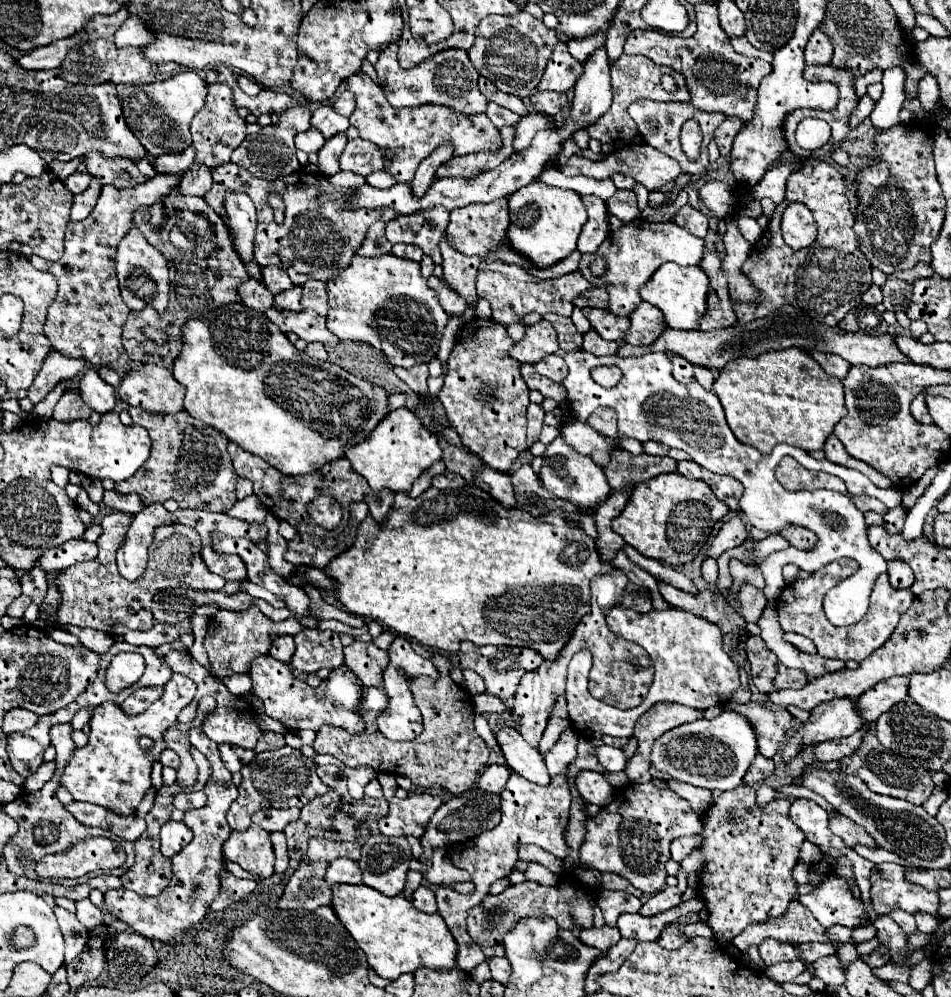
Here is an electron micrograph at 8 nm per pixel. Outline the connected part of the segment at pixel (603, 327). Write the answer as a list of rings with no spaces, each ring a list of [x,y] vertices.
[[[584,308],[584,316],[590,320],[592,328],[602,336],[604,340],[616,340],[622,342],[622,334],[630,326],[628,318],[614,316],[610,310],[600,310],[600,308]]]

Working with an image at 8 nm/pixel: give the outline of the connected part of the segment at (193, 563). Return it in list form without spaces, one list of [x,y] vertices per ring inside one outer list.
[[[110,512],[102,518],[104,534],[98,538],[100,554],[96,560],[86,564],[74,564],[58,576],[58,588],[62,592],[62,608],[58,610],[58,620],[62,624],[88,626],[110,636],[122,636],[128,630],[150,630],[154,626],[154,618],[150,612],[152,596],[166,588],[186,586],[194,590],[222,590],[224,580],[214,576],[200,558],[200,538],[190,526],[172,524],[162,526],[156,532],[154,544],[150,548],[150,560],[146,568],[146,576],[136,582],[128,582],[118,574],[116,568],[116,552],[124,542],[124,536],[132,524],[134,516],[126,512]]]

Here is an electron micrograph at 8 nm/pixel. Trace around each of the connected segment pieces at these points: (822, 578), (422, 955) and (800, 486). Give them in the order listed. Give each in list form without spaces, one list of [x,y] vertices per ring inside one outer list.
[[[838,558],[834,562],[830,562],[828,566],[820,568],[818,572],[810,574],[806,580],[796,580],[794,584],[788,584],[780,598],[776,600],[776,608],[778,608],[778,616],[780,616],[780,626],[784,632],[796,632],[802,634],[806,638],[810,638],[816,648],[818,654],[824,658],[840,658],[840,660],[856,660],[862,662],[864,658],[868,658],[876,648],[880,648],[890,634],[894,632],[900,616],[910,608],[914,594],[910,590],[896,590],[890,586],[888,576],[882,576],[882,582],[876,582],[876,588],[872,592],[870,598],[870,608],[866,612],[866,616],[856,622],[854,626],[846,626],[846,628],[838,628],[834,624],[828,622],[828,618],[824,616],[822,610],[822,598],[826,594],[826,590],[834,588],[836,582],[845,579],[854,574],[858,570],[856,560],[852,558]]]
[[[336,884],[332,888],[332,902],[334,914],[356,940],[358,948],[366,954],[370,968],[386,978],[396,980],[404,972],[416,972],[422,966],[428,968],[454,968],[454,938],[442,916],[438,912],[424,914],[412,906],[410,900],[404,896],[388,898],[374,888],[360,884],[360,886],[346,886]]]
[[[784,458],[776,468],[776,478],[790,490],[814,490],[814,488],[828,488],[840,494],[846,494],[846,486],[832,474],[826,472],[812,472],[802,468],[794,458]]]

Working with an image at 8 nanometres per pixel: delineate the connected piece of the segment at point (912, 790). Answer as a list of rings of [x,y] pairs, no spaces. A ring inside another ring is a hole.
[[[870,730],[866,732],[864,740],[862,740],[862,748],[858,752],[854,752],[852,756],[840,760],[840,770],[846,772],[846,774],[854,774],[854,776],[860,776],[864,780],[864,784],[876,792],[876,794],[884,794],[884,796],[894,796],[894,798],[902,798],[902,800],[908,800],[916,806],[922,806],[928,796],[932,794],[934,790],[934,782],[928,774],[928,770],[924,768],[910,768],[906,764],[904,758],[900,758],[898,754],[894,752],[888,752],[876,738],[876,732]]]

